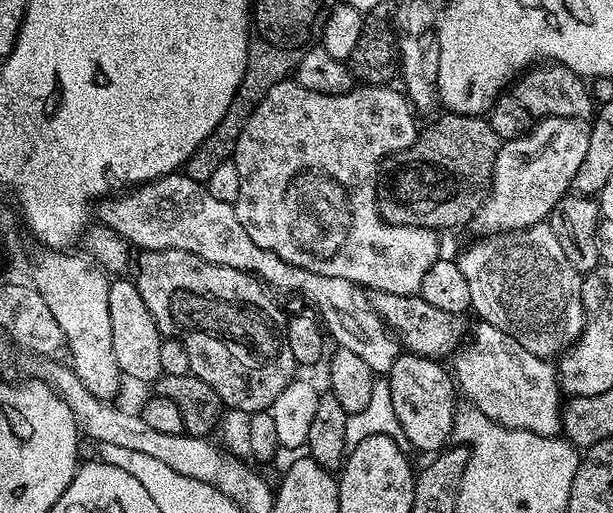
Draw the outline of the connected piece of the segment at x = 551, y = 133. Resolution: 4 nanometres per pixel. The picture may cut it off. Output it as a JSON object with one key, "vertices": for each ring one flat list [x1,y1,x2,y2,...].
{"vertices":[[546,117,537,120,522,136,503,142,494,163,488,198,476,214,475,224,480,224,485,234,512,233,515,229,528,229,541,224,551,215,553,207,573,188,578,167,582,167,582,159,586,159,588,131,589,126,583,120]]}

